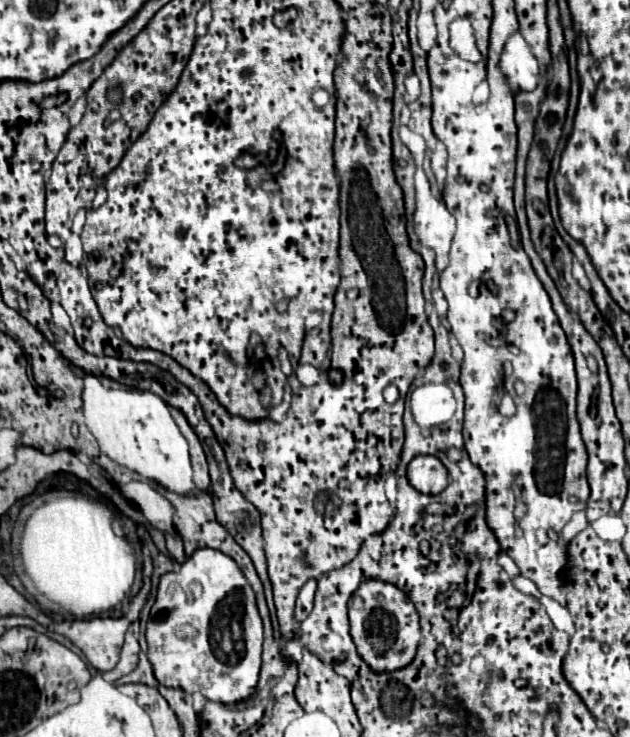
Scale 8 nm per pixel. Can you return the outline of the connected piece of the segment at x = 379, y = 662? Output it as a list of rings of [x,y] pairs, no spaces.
[[[364,580],[348,602],[348,616],[350,636],[358,654],[372,670],[388,672],[404,668],[412,662],[420,642],[418,612],[398,586],[384,580]]]

